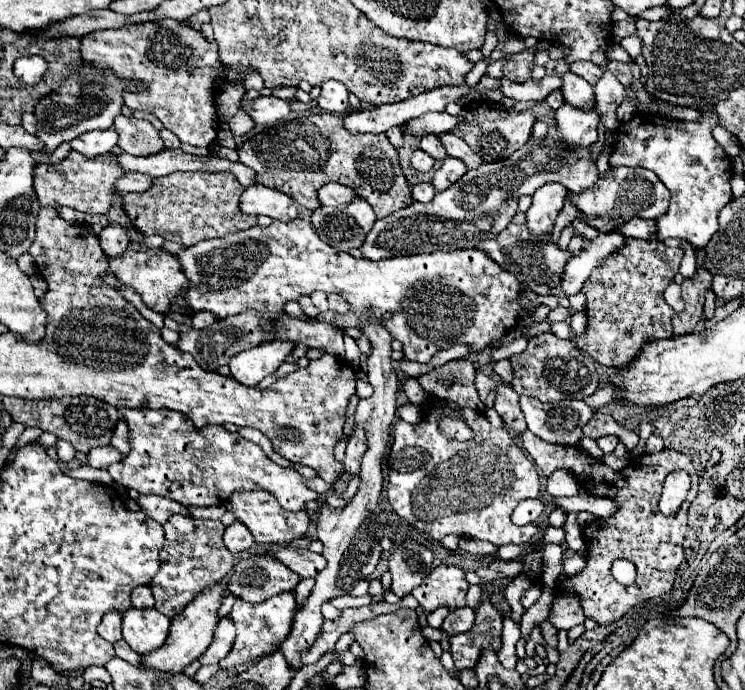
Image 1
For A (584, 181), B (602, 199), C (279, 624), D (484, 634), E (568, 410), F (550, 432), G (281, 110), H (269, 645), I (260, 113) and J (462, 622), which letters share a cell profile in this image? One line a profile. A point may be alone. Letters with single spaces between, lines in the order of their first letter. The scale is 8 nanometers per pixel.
A
B
C H
D
E F
G I
J

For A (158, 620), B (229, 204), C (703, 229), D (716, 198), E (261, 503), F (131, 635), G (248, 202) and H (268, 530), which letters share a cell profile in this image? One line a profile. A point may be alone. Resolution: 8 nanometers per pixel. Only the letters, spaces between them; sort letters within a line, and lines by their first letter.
A F
B
C D
E H
G

